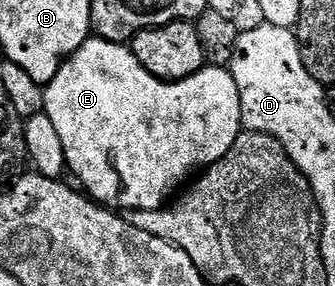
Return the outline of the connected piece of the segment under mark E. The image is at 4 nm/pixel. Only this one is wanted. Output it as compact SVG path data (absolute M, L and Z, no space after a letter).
M95 36L89 37L88 41L82 44L82 48L74 51L62 64L58 76L54 76L54 80L44 86L44 113L50 116L54 129L58 132L59 139L62 140L68 170L80 177L81 184L79 183L79 185L82 187L83 193L93 202L116 212L159 210L193 175L207 170L215 162L222 160L222 156L226 156L226 152L230 152L230 148L234 148L234 140L242 133L242 100L231 69L205 65L203 70L198 71L194 76L183 78L181 82L164 82L150 72L146 72L146 68L142 68L142 64L138 64L138 60L127 45L107 42L104 38Z

